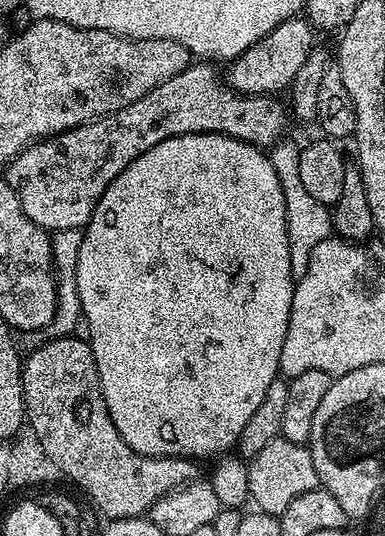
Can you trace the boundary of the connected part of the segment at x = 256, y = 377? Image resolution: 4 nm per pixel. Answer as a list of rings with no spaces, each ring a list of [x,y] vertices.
[[[202,132],[201,134],[189,134],[188,136],[174,136],[165,138],[165,142],[157,142],[153,150],[145,150],[141,158],[133,158],[113,182],[101,194],[89,222],[82,229],[83,241],[81,250],[77,254],[77,294],[81,294],[81,306],[83,307],[82,319],[87,324],[86,339],[93,350],[93,358],[97,362],[97,374],[99,375],[99,385],[103,391],[103,401],[109,410],[109,418],[113,418],[113,426],[117,426],[117,434],[125,438],[125,442],[135,452],[140,452],[146,456],[185,456],[188,458],[200,458],[199,456],[219,456],[222,452],[227,452],[236,447],[239,442],[241,430],[245,430],[245,422],[257,414],[257,406],[261,406],[261,398],[269,391],[269,386],[280,375],[279,363],[281,362],[281,346],[285,346],[285,334],[289,326],[289,314],[293,306],[293,294],[295,293],[296,277],[291,275],[291,255],[289,254],[289,234],[287,233],[287,223],[285,222],[285,194],[281,194],[281,182],[277,182],[277,170],[273,170],[273,162],[270,155],[264,149],[258,148],[255,144],[235,140],[231,136],[222,136],[212,132]]]

